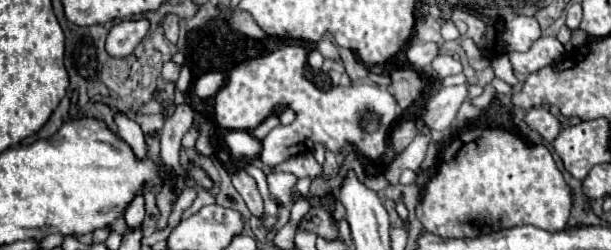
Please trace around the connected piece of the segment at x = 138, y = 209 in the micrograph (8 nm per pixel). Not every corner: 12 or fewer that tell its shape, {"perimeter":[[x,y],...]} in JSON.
{"perimeter":[[137,198],[125,214],[129,226],[141,226],[145,220],[145,200]]}

